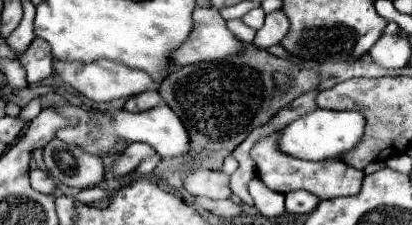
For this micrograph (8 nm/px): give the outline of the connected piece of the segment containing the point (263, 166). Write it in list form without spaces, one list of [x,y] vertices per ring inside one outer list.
[[[273,131],[267,137],[259,139],[255,143],[255,147],[251,149],[251,157],[257,163],[257,175],[259,179],[273,191],[286,194],[295,189],[305,189],[313,195],[317,195],[319,199],[333,199],[333,197],[345,197],[345,195],[357,195],[361,189],[361,181],[365,177],[363,171],[353,169],[351,165],[339,161],[339,159],[329,159],[329,161],[303,161],[303,159],[293,159],[287,157],[281,149],[279,149],[279,133],[281,131]]]

